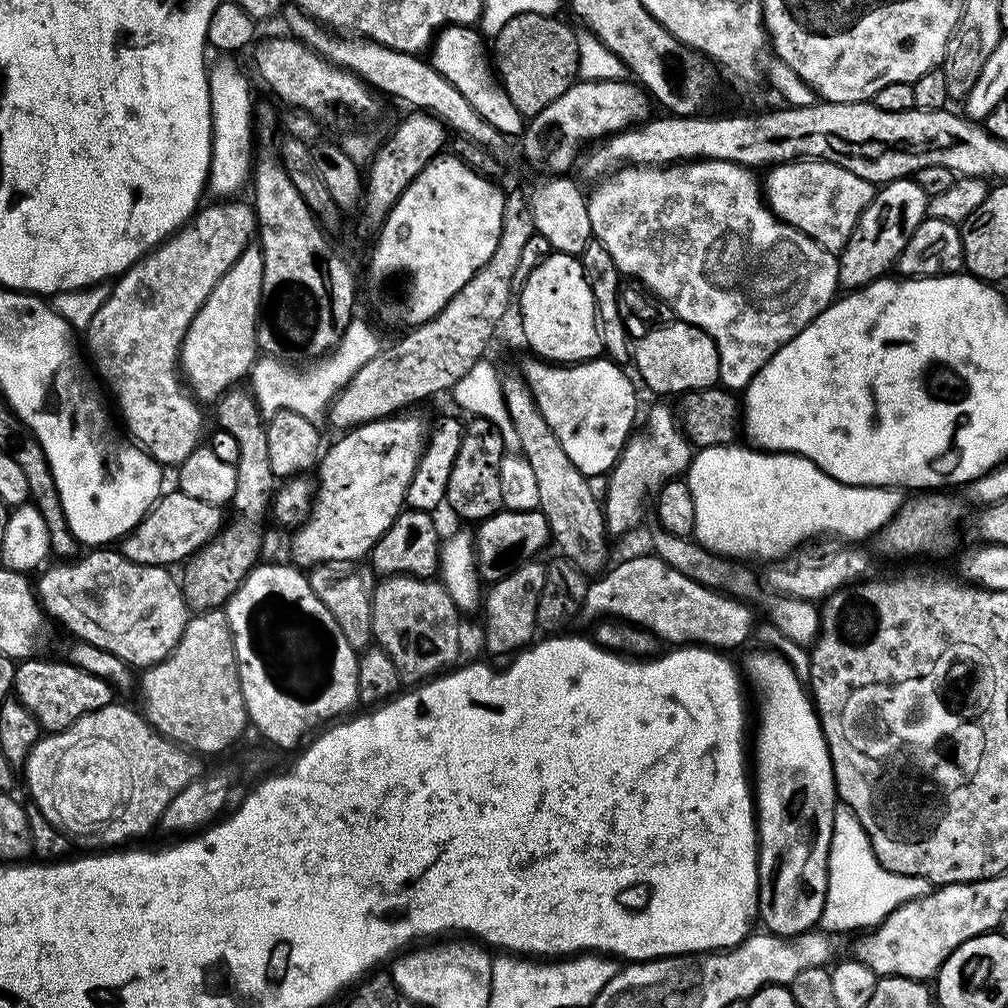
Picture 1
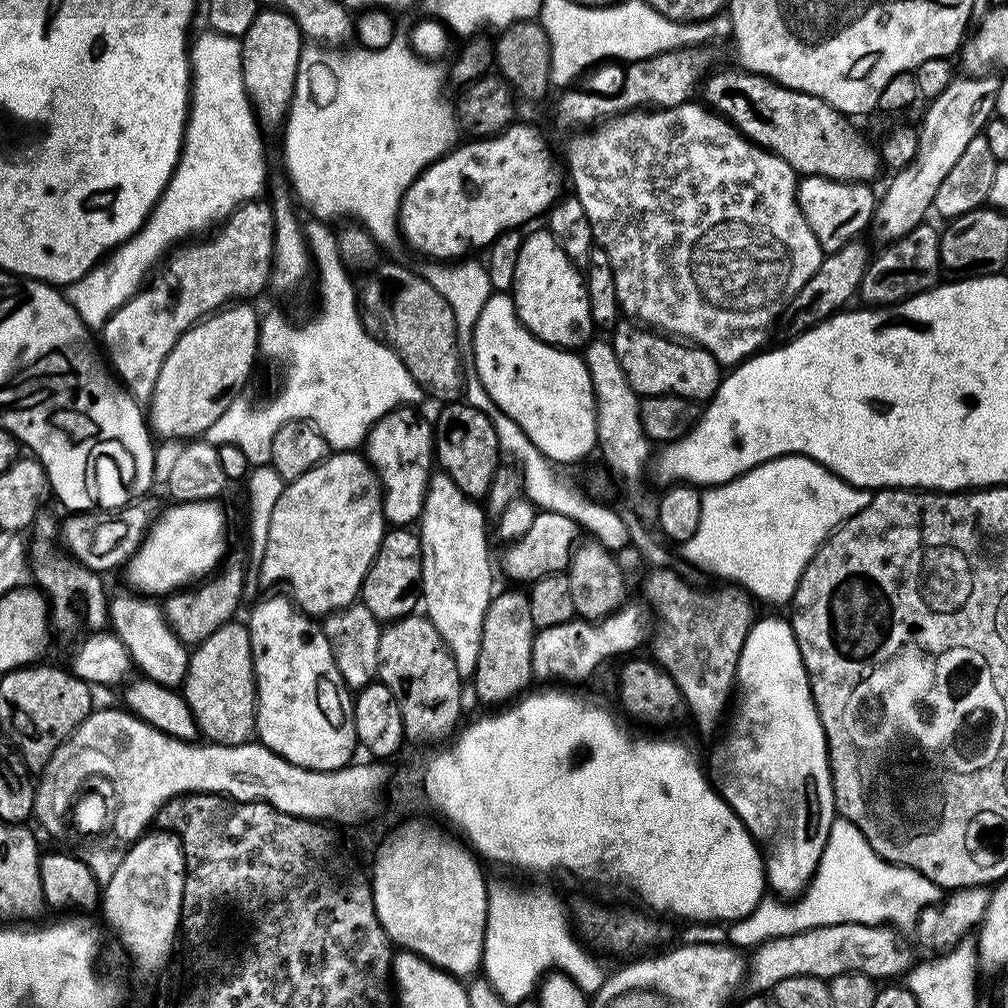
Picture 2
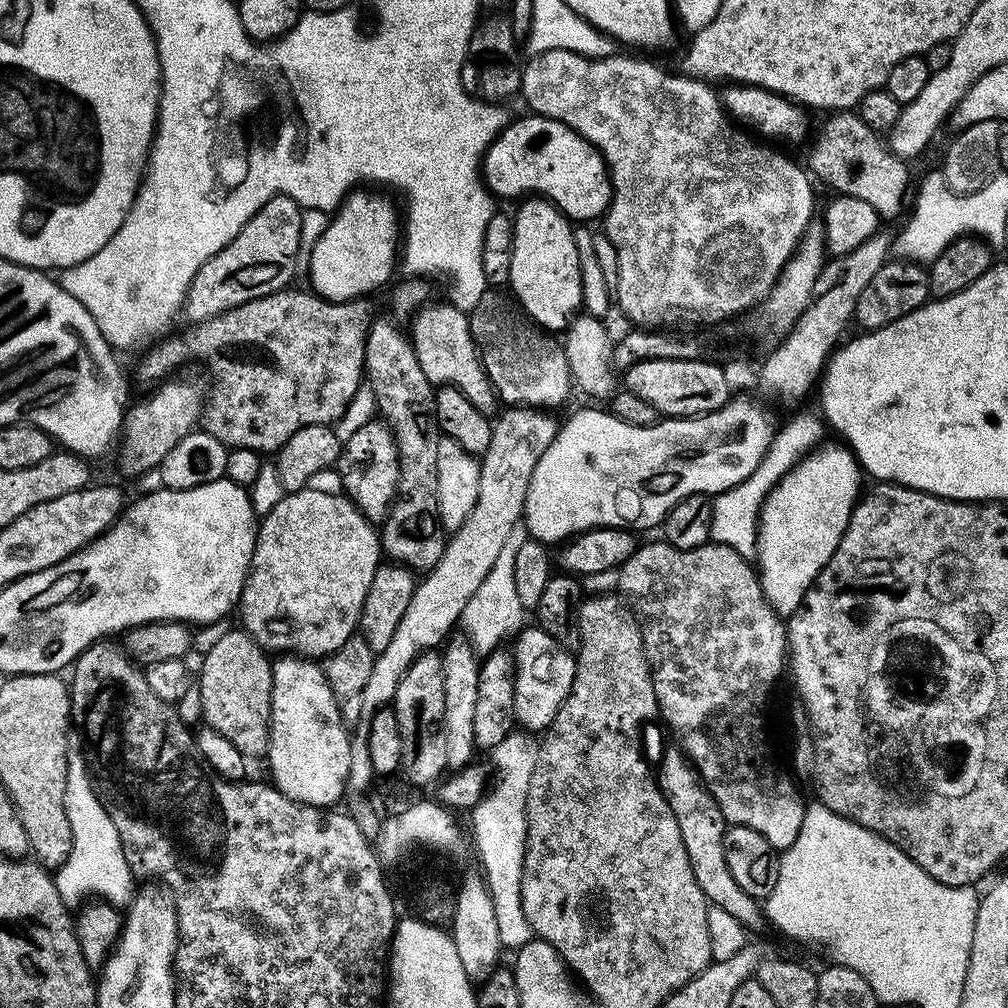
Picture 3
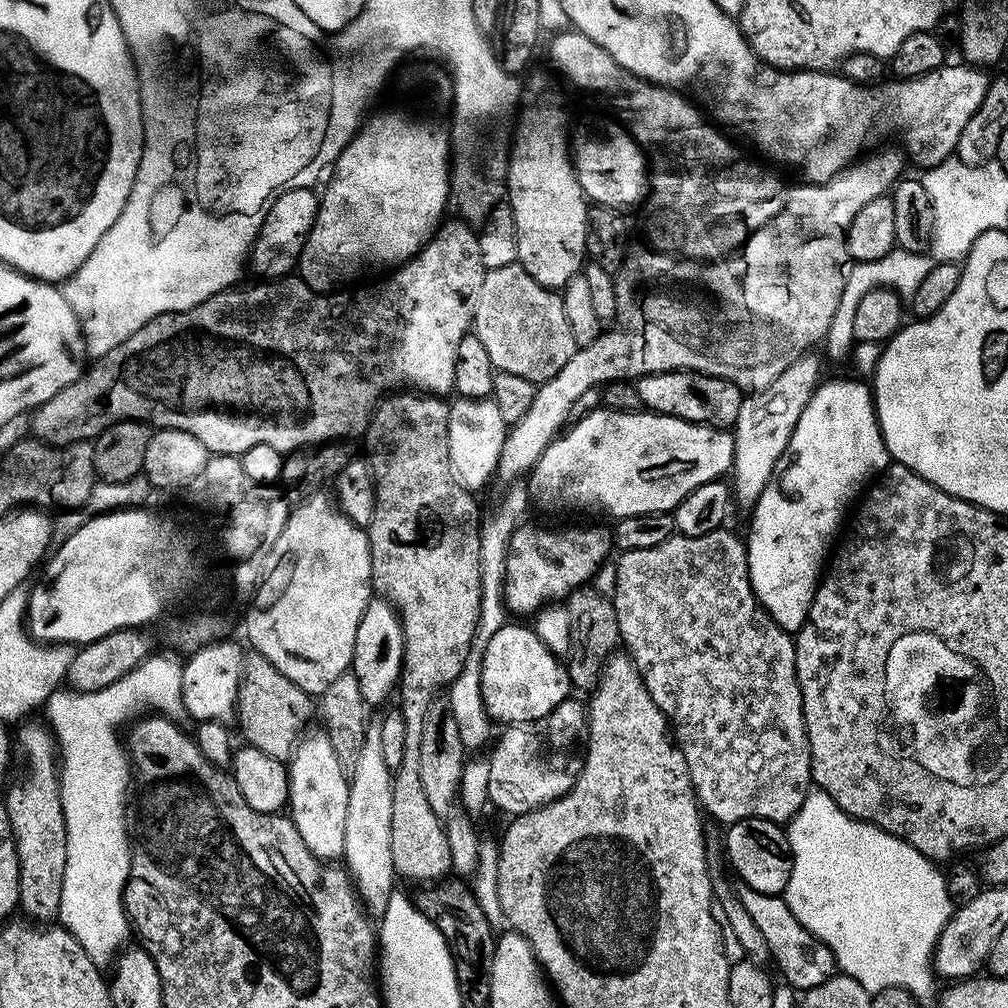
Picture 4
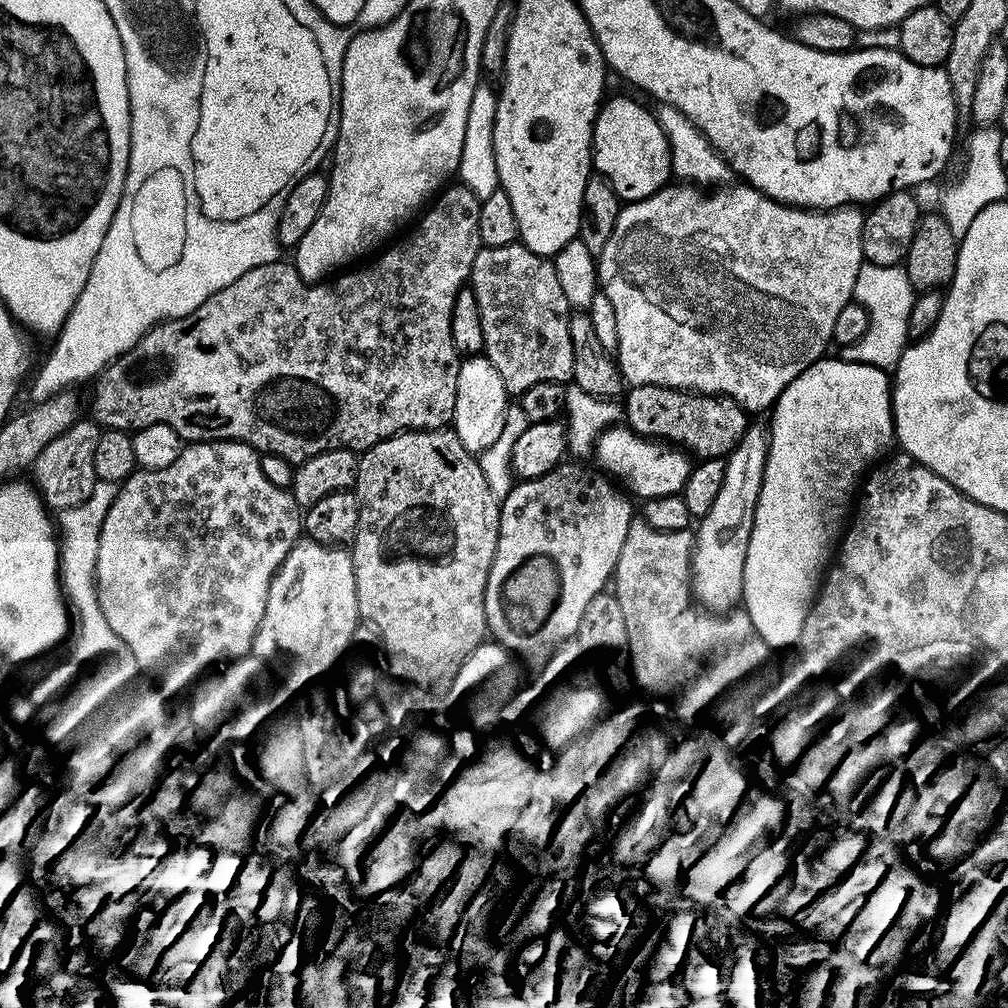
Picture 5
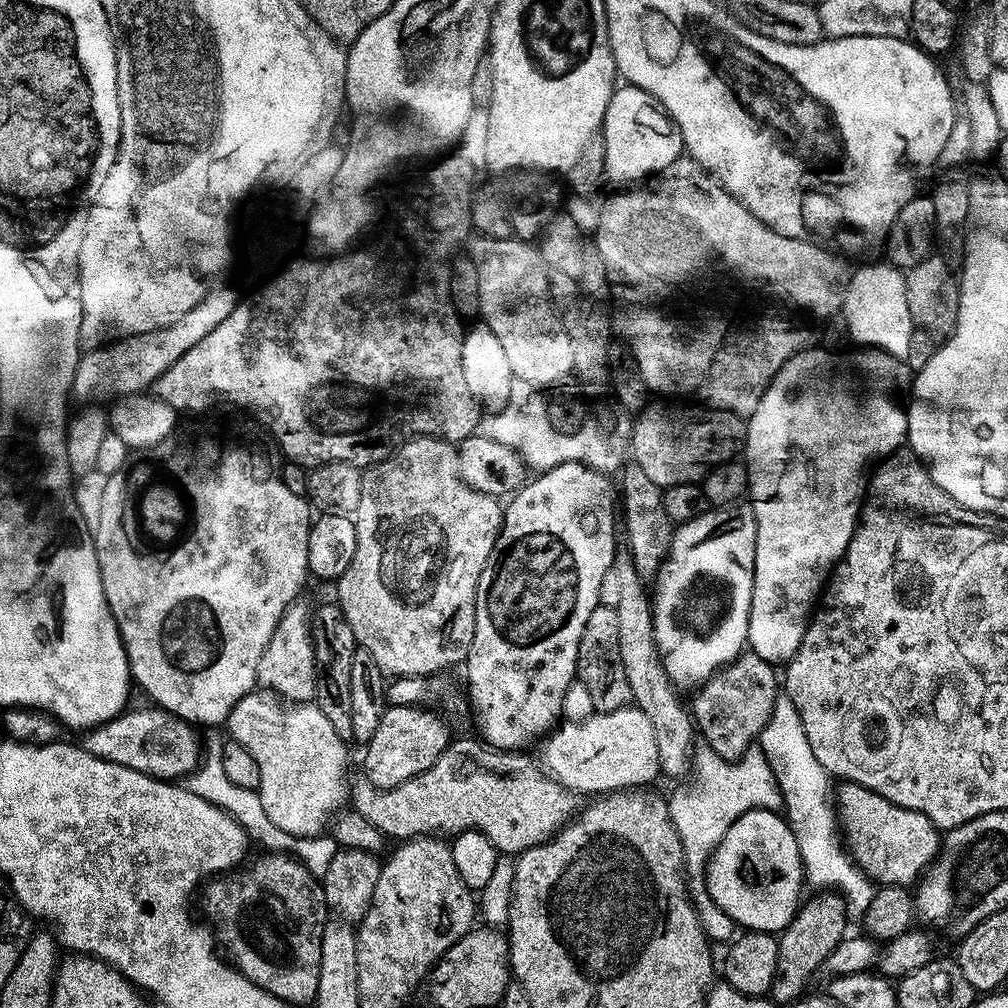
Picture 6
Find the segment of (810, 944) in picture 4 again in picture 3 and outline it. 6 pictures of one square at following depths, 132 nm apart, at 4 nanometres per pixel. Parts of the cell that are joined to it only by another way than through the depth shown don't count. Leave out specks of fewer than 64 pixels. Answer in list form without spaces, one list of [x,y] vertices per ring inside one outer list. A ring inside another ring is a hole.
[[[673,746],[664,752],[658,764],[658,783],[668,799],[670,810],[676,816],[678,830],[682,834],[682,842],[686,846],[686,854],[690,858],[690,866],[694,870],[694,878],[698,878],[698,886],[702,886],[702,894],[709,905],[726,910],[727,914],[751,930],[762,920],[762,908],[757,897],[748,896],[730,874],[728,863],[724,858],[724,838],[726,821],[722,810],[718,810],[718,802],[714,802],[714,794],[700,781],[698,770],[692,761],[684,755],[679,747]]]

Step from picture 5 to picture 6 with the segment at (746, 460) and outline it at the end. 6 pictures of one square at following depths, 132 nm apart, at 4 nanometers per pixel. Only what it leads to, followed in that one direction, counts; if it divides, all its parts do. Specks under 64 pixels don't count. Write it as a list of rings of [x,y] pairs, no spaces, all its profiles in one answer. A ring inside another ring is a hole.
[[[737,502],[726,508],[712,508],[704,512],[698,518],[679,525],[673,531],[672,541],[668,547],[668,555],[656,571],[654,583],[656,589],[650,592],[650,603],[652,605],[652,634],[656,639],[656,651],[659,653],[660,661],[664,664],[664,670],[677,689],[695,690],[707,682],[710,677],[720,671],[721,668],[732,663],[741,652],[745,651],[748,642],[748,619],[750,618],[750,606],[752,605],[752,563],[756,557],[756,519],[752,513],[751,503]]]

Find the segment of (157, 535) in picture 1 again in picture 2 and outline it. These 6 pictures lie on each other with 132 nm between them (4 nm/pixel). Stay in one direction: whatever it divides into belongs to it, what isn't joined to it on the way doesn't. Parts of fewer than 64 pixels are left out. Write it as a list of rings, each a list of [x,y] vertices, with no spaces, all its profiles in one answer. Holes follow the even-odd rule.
[[[141,498],[133,503],[126,505],[125,508],[115,510],[93,510],[91,512],[77,512],[65,515],[65,520],[60,524],[60,540],[69,556],[73,556],[79,564],[86,566],[90,570],[101,574],[109,574],[116,567],[124,566],[128,563],[135,552],[140,548],[148,529],[152,526],[158,516],[156,504],[149,498]]]

